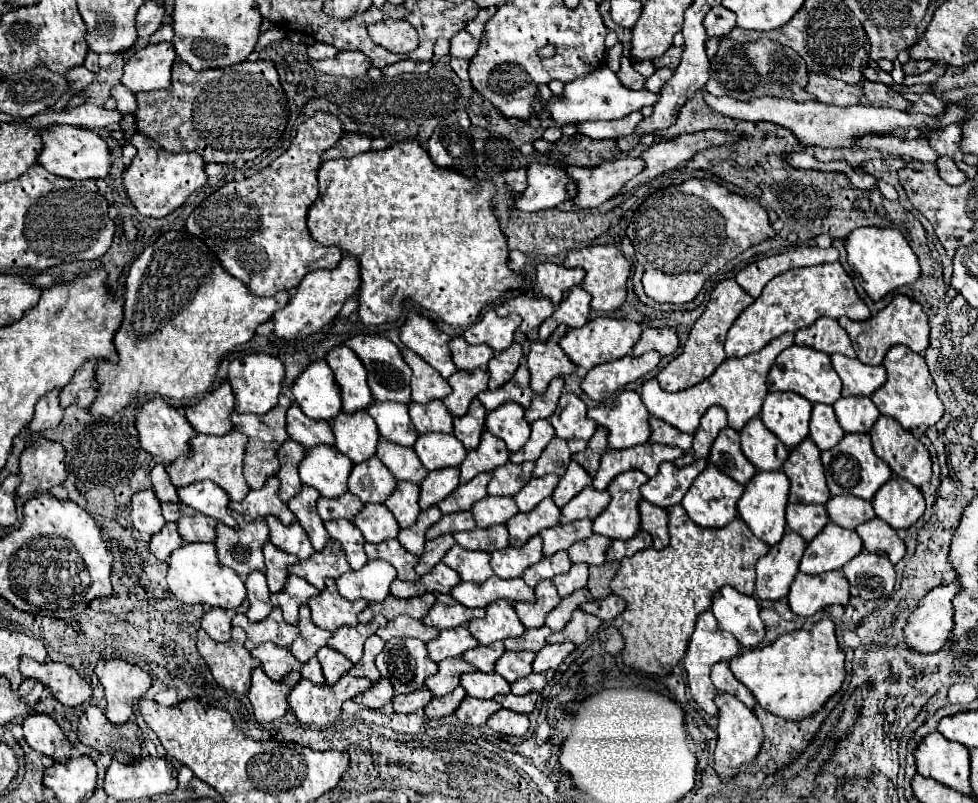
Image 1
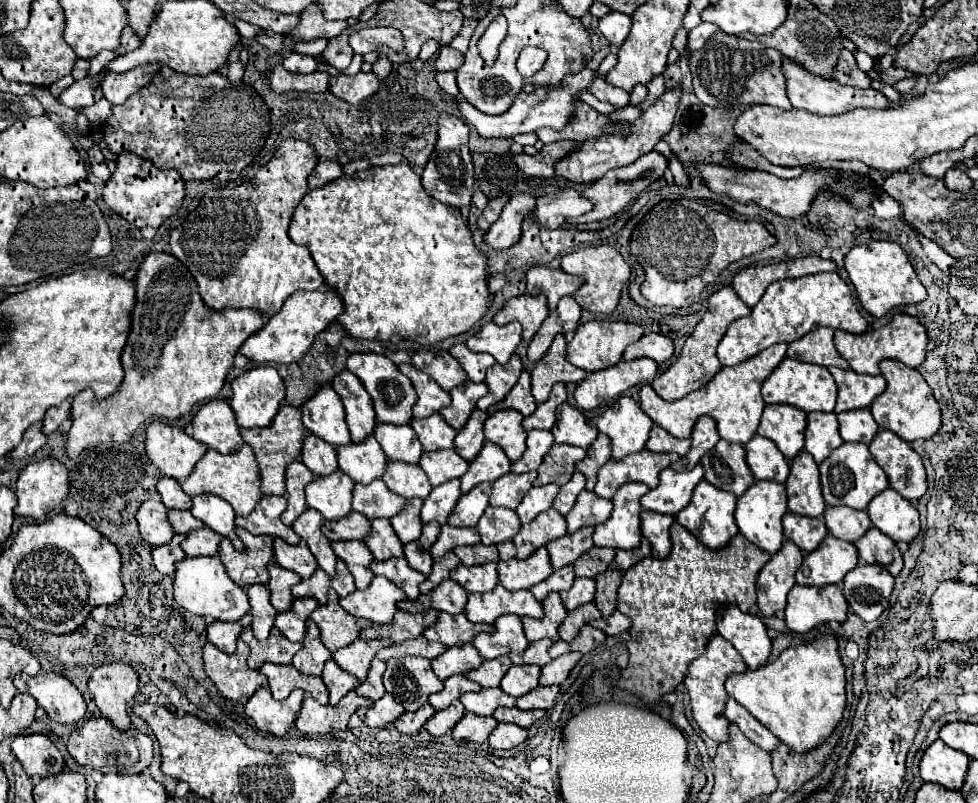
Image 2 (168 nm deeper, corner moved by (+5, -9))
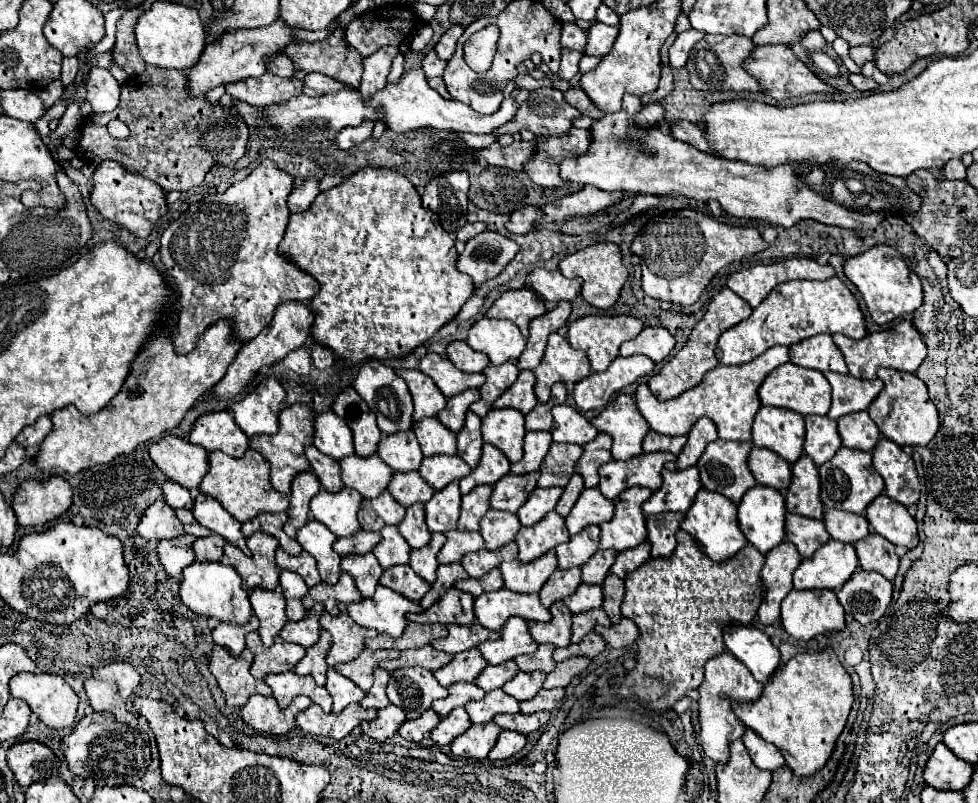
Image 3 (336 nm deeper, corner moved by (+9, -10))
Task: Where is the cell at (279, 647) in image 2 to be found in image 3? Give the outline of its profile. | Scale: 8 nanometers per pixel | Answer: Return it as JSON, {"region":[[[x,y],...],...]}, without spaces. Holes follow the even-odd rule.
{"region":[[[251,632],[247,636],[247,648],[253,652],[253,676],[257,680],[265,680],[267,674],[279,674],[289,672],[295,668],[295,664],[305,656],[305,648],[299,644],[289,644],[277,636],[275,644],[271,648],[265,648],[259,634]]]}

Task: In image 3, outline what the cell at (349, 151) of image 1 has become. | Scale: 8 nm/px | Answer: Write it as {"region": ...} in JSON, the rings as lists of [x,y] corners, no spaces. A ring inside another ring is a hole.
{"region":[[[315,178],[307,180],[307,182],[301,182],[297,188],[293,188],[293,192],[289,194],[289,200],[287,200],[287,208],[291,214],[297,214],[297,212],[305,212],[315,196],[319,194],[319,182]]]}

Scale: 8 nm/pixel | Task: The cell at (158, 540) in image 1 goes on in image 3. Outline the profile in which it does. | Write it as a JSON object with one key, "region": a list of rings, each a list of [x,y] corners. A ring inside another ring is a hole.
{"region":[[[183,534],[179,538],[159,542],[157,552],[159,552],[159,560],[165,566],[167,574],[181,576],[183,568],[189,566],[195,560],[195,554],[193,554],[193,548],[191,548],[195,540],[197,538],[191,536],[191,534]]]}

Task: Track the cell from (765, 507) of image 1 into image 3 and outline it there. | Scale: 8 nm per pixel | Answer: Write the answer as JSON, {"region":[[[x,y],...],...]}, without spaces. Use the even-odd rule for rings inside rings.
{"region":[[[753,486],[739,504],[739,528],[761,554],[767,554],[785,538],[785,498],[769,486]]]}

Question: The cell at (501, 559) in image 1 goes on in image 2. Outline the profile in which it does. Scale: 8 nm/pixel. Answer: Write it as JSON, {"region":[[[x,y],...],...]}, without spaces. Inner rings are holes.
{"region":[[[541,547],[529,559],[499,561],[497,573],[499,573],[499,583],[505,589],[519,591],[519,589],[529,589],[535,583],[541,583],[543,579],[547,579],[553,573],[553,569],[551,569],[551,563],[549,563],[547,549]]]}

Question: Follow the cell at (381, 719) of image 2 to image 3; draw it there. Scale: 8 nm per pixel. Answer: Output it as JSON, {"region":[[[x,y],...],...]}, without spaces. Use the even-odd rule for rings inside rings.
{"region":[[[389,704],[387,708],[379,710],[379,716],[371,722],[361,724],[361,730],[365,736],[377,740],[377,742],[385,742],[387,738],[393,738],[399,730],[399,726],[405,722],[405,712],[393,704]]]}

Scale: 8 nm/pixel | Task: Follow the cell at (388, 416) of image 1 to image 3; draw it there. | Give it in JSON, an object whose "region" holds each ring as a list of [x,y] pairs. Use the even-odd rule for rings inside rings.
{"region":[[[397,432],[393,436],[383,436],[377,454],[385,464],[395,472],[413,472],[419,470],[423,454],[413,432]]]}

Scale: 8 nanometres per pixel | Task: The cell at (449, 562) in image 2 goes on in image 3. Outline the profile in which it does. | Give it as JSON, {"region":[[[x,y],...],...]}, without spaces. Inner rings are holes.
{"region":[[[441,564],[437,570],[437,580],[433,582],[431,590],[421,598],[423,610],[427,610],[433,602],[437,602],[445,594],[445,590],[449,590],[457,580],[463,580],[467,576],[469,574],[463,570],[461,564]]]}

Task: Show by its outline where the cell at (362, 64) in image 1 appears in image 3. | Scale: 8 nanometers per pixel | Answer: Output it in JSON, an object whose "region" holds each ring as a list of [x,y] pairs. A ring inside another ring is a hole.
{"region":[[[263,74],[259,78],[245,78],[237,84],[225,86],[225,92],[231,94],[235,100],[247,102],[251,106],[269,106],[269,104],[283,104],[285,100],[299,96],[303,82],[297,78],[277,78]]]}

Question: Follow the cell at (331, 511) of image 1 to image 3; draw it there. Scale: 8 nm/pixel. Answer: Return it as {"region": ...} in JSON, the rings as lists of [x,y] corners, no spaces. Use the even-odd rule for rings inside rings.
{"region":[[[357,532],[357,536],[349,536],[349,540],[337,540],[335,542],[335,550],[341,556],[349,556],[349,554],[367,554],[371,552],[377,544],[381,542],[381,534],[379,532]]]}

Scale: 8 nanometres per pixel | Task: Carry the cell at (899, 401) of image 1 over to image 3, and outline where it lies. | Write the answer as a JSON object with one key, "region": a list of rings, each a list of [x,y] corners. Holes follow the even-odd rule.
{"region":[[[879,368],[877,376],[885,382],[883,392],[869,406],[869,416],[879,426],[881,434],[893,440],[899,446],[925,446],[931,442],[935,432],[939,430],[939,416],[935,404],[929,400],[927,386],[915,376],[907,372],[897,372],[889,368]]]}

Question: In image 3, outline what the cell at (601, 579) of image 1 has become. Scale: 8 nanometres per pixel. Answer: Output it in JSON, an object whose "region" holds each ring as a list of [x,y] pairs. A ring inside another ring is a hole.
{"region":[[[609,574],[605,578],[605,584],[601,584],[601,586],[603,586],[603,592],[605,592],[605,604],[603,604],[603,608],[605,608],[607,616],[609,616],[609,620],[613,624],[619,624],[619,620],[623,618],[621,616],[621,602],[625,598],[625,584],[623,584],[621,578]]]}

